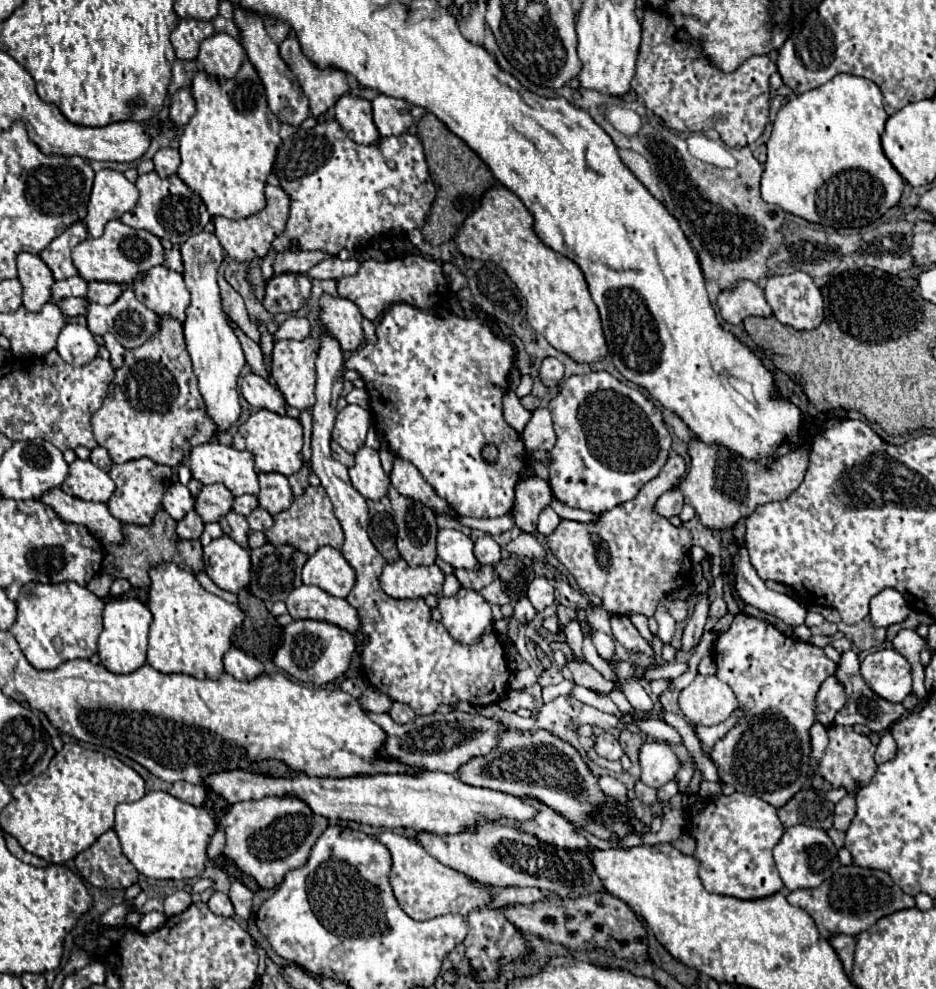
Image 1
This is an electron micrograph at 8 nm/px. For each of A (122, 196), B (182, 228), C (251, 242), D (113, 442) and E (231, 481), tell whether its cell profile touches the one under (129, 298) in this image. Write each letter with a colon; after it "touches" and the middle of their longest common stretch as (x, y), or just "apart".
A: apart
B: apart
C: apart
D: touches (149, 337)
E: apart

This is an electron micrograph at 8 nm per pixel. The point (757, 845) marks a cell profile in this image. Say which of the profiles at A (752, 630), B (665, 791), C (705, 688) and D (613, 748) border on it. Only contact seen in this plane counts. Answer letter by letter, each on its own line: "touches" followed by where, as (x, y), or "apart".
A: touches (758, 797)
B: apart
C: apart
D: apart

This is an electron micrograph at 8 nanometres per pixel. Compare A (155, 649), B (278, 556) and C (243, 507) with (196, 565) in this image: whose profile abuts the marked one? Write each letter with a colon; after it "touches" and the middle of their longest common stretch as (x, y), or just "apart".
A: touches (167, 562)
B: apart
C: apart

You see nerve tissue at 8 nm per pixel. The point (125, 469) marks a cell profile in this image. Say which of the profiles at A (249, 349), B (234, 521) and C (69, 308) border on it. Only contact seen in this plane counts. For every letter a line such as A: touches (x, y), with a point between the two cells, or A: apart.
A: apart
B: apart
C: apart

